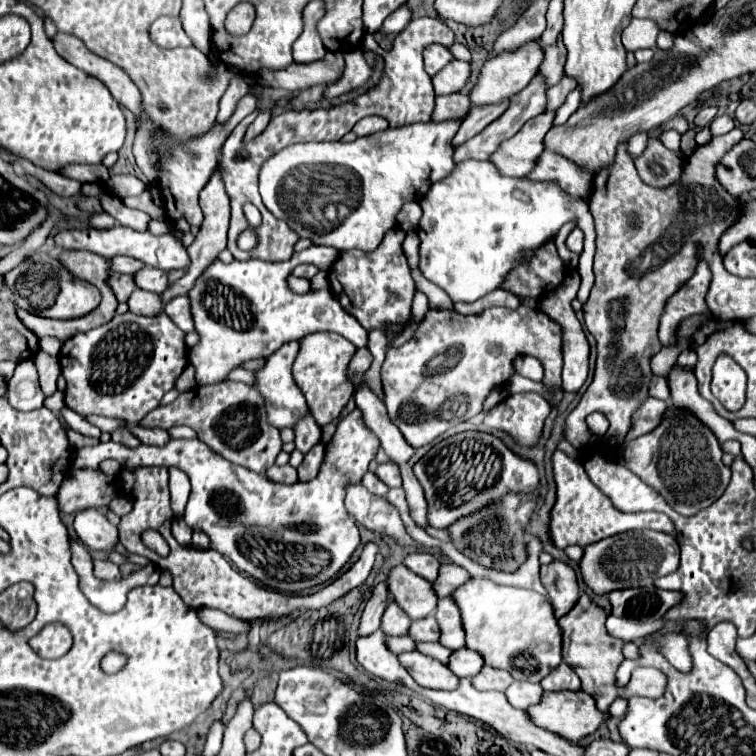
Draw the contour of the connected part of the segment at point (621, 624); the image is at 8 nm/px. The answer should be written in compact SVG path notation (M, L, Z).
M609 616L607 618L607 632L621 640L635 640L643 634L651 634L664 625L663 619L647 620L647 622L629 622L625 618Z

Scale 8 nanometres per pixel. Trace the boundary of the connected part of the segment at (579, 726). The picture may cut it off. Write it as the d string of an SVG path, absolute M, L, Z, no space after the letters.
M543 692L541 704L533 704L533 708L527 710L527 716L537 724L539 728L545 728L557 736L563 736L565 740L577 744L581 738L593 734L601 722L609 718L609 714L603 714L595 708L595 700L587 692Z

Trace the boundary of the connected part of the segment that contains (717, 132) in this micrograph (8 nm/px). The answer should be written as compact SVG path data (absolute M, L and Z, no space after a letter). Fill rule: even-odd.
M715 116L713 122L709 124L709 130L713 136L721 136L721 134L727 134L729 130L735 128L735 120L729 118L729 116Z

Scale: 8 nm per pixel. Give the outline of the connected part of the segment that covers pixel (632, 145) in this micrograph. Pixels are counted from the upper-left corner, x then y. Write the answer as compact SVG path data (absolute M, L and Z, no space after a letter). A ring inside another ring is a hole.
M635 134L635 136L627 142L627 150L629 150L629 154L635 158L637 154L643 152L645 144L647 144L647 134Z

